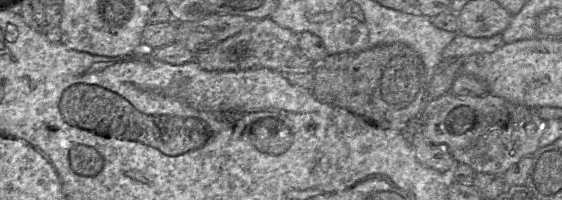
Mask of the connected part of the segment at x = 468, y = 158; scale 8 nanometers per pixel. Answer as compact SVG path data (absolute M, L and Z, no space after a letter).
M449 92L431 99L419 115L419 130L433 144L443 146L456 163L470 166L475 173L503 175L510 166L523 157L531 156L538 148L540 138L546 128L546 121L537 113L537 108L509 102L487 93L483 96L456 96Z

